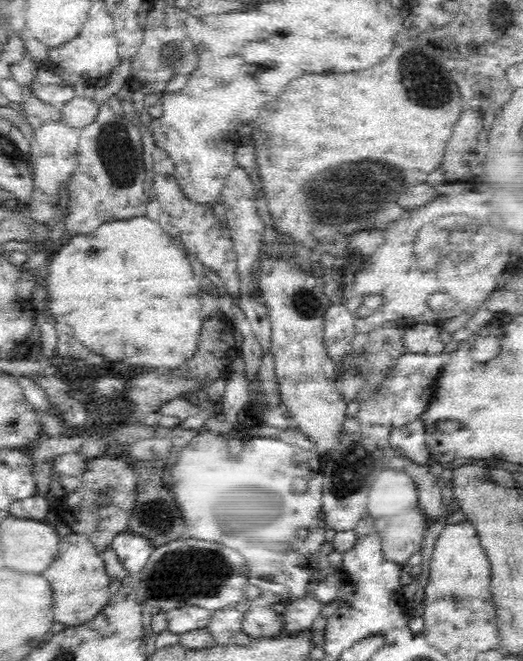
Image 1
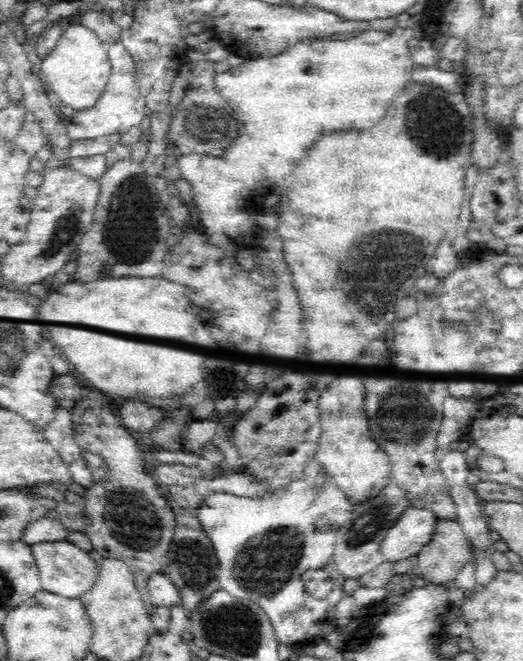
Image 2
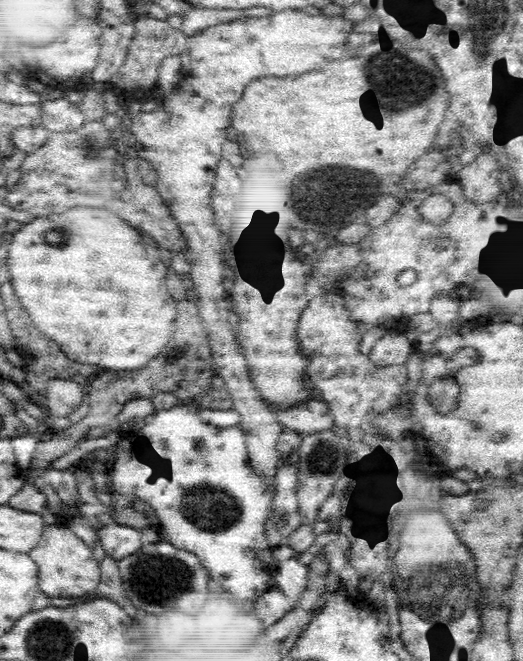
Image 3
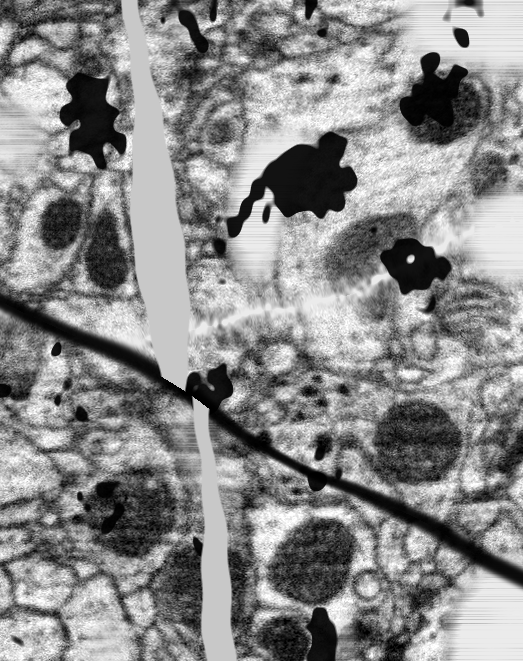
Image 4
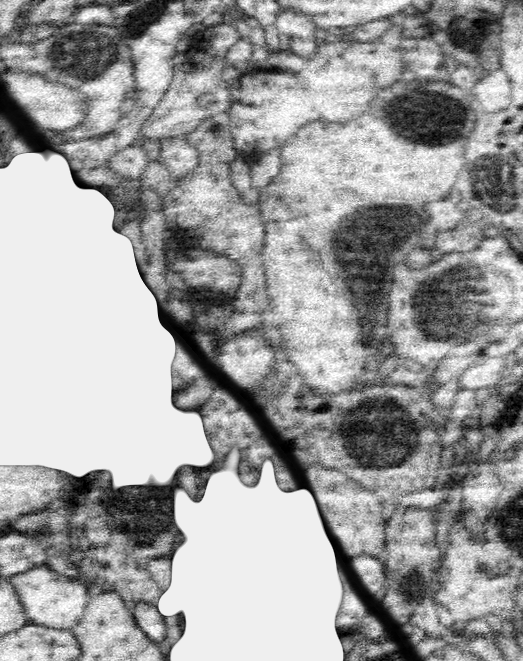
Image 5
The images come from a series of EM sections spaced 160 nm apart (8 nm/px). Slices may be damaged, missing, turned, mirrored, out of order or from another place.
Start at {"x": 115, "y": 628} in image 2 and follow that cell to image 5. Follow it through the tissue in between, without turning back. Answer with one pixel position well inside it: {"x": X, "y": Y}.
{"x": 114, "y": 652}

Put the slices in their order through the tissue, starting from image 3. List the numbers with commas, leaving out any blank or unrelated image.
3, 1, 2, 4, 5

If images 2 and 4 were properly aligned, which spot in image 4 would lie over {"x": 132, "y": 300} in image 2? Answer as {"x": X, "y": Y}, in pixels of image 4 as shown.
{"x": 110, "y": 322}

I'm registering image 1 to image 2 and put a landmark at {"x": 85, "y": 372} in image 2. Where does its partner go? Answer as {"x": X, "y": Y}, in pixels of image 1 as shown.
{"x": 80, "y": 338}

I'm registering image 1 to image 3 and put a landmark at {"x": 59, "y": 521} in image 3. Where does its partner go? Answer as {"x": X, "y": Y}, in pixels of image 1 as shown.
{"x": 77, "y": 531}

